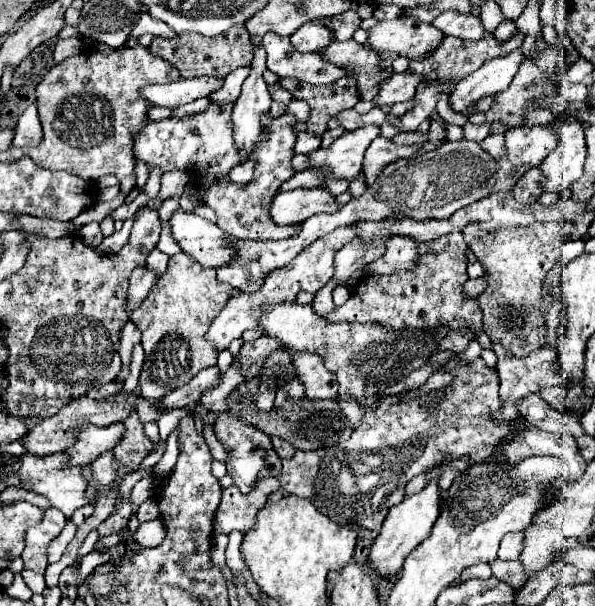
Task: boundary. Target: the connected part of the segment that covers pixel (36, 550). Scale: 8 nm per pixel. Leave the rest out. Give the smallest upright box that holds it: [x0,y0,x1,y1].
[22,507,64,573]

